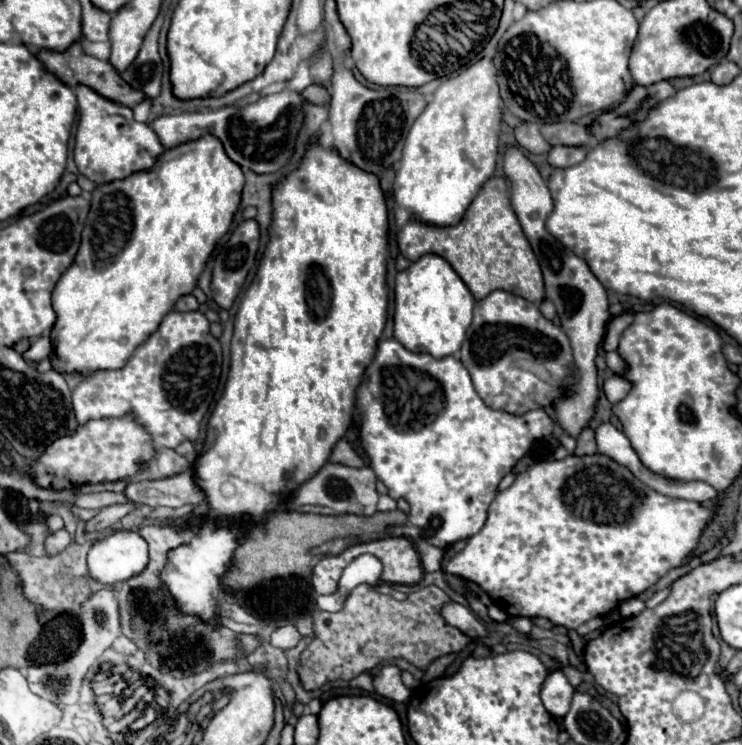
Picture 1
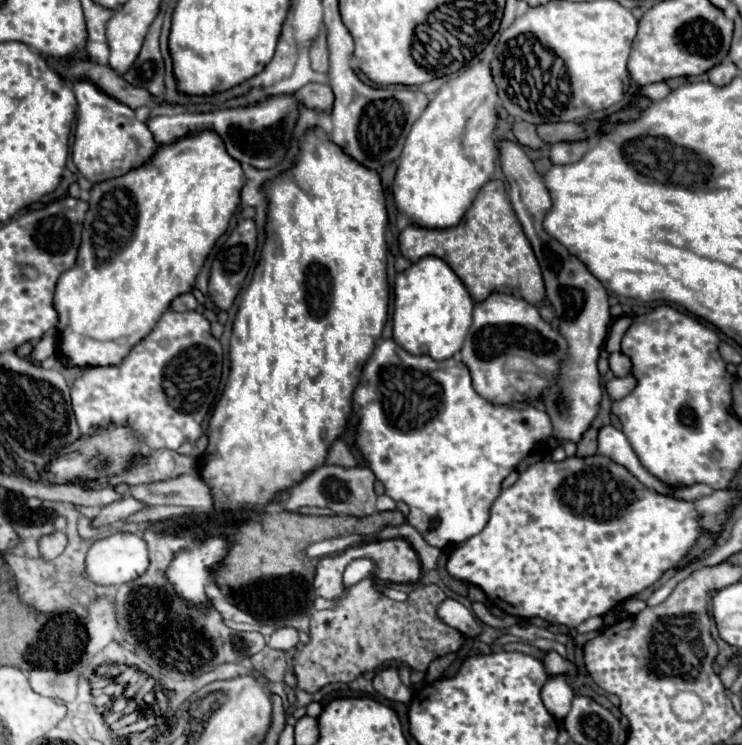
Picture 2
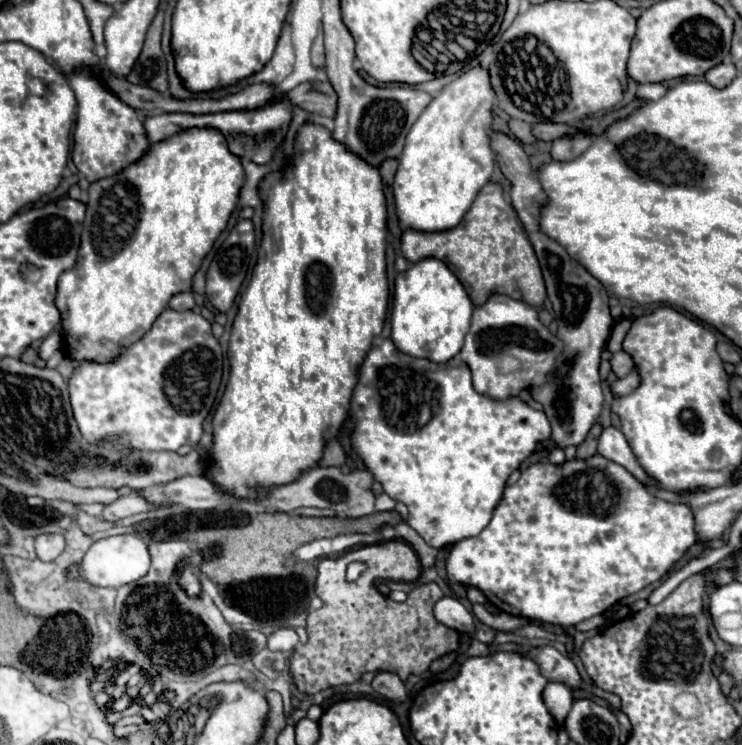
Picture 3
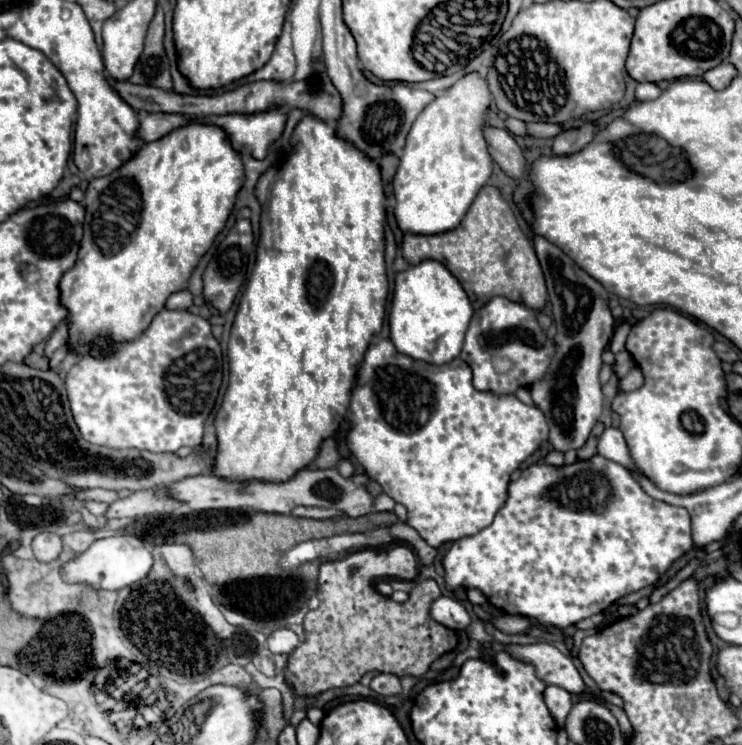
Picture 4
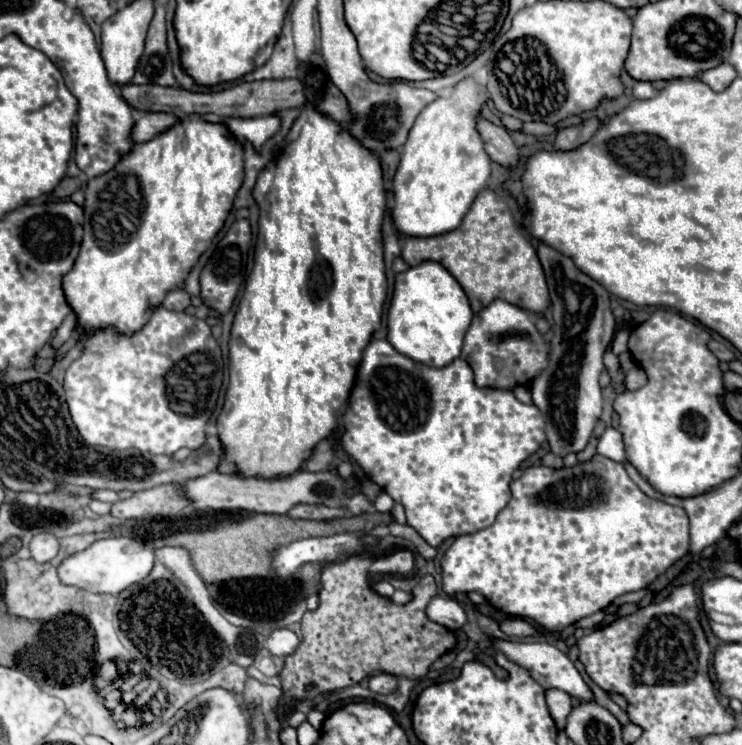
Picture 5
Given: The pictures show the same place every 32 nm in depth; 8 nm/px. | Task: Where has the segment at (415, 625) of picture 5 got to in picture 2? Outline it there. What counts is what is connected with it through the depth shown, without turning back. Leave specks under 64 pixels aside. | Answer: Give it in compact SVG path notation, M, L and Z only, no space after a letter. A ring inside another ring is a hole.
M350 546L338 556L324 556L316 566L316 594L338 600L338 606L334 610L318 610L310 616L310 642L294 658L298 686L306 692L318 692L330 682L352 682L360 674L394 660L406 668L424 672L432 660L444 656L444 652L458 652L464 644L464 636L436 616L438 606L446 600L446 594L436 584L416 588L408 594L406 602L390 600L372 582L344 588L342 572L354 556L360 556L358 546Z

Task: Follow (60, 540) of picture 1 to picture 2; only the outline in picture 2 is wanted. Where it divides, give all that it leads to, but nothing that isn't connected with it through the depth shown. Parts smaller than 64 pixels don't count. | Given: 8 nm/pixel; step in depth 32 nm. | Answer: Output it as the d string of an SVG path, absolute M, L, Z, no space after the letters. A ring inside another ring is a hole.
M54 532L54 534L48 534L40 540L40 556L46 558L46 560L52 560L56 558L68 544L68 536L66 532Z

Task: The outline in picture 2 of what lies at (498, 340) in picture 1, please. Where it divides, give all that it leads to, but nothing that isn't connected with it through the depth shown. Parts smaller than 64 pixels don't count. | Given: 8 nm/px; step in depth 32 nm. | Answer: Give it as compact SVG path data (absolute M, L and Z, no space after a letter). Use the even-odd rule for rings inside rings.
M494 292L484 302L474 308L472 328L460 350L460 360L472 374L474 390L496 406L512 404L532 404L542 402L544 392L548 392L560 378L560 364L568 358L568 342L560 330L552 328L550 322L542 320L538 308L512 294ZM510 356L520 356L528 360L528 370L514 370L508 366Z

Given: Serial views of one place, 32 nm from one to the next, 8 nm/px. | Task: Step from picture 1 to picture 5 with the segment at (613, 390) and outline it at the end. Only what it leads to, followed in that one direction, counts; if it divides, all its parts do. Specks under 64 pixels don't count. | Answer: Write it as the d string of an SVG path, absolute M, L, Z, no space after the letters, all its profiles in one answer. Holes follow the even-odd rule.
M634 366L634 368L626 374L626 378L624 378L626 390L638 390L638 388L642 388L644 384L646 384L646 376L644 376L644 370L642 370L640 366Z

